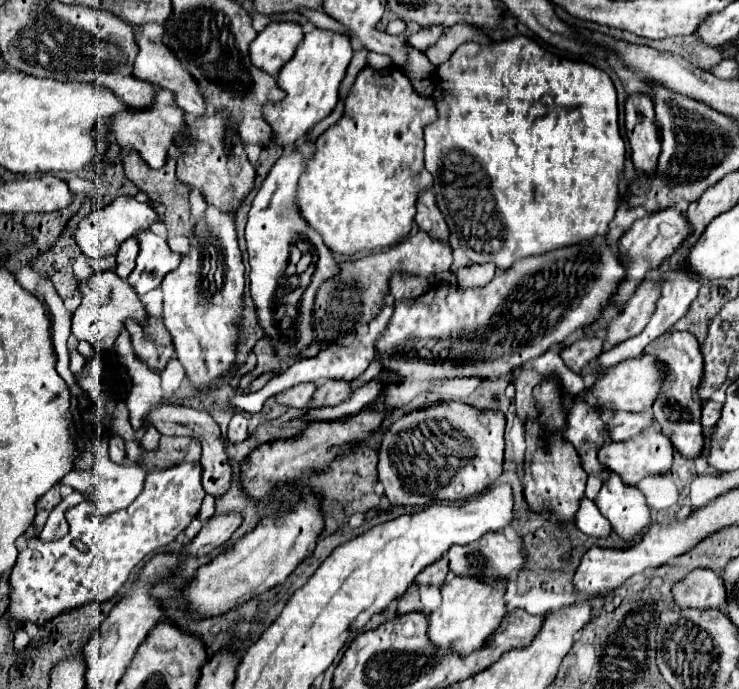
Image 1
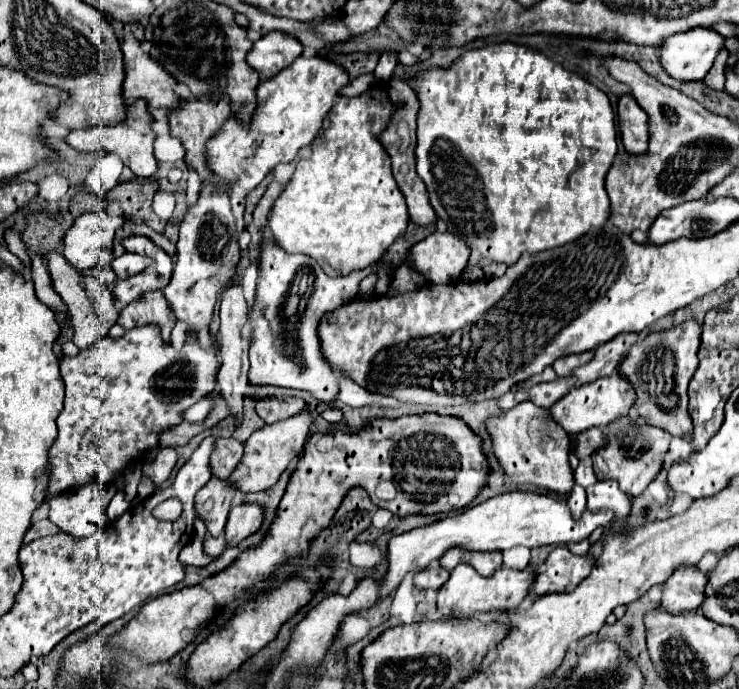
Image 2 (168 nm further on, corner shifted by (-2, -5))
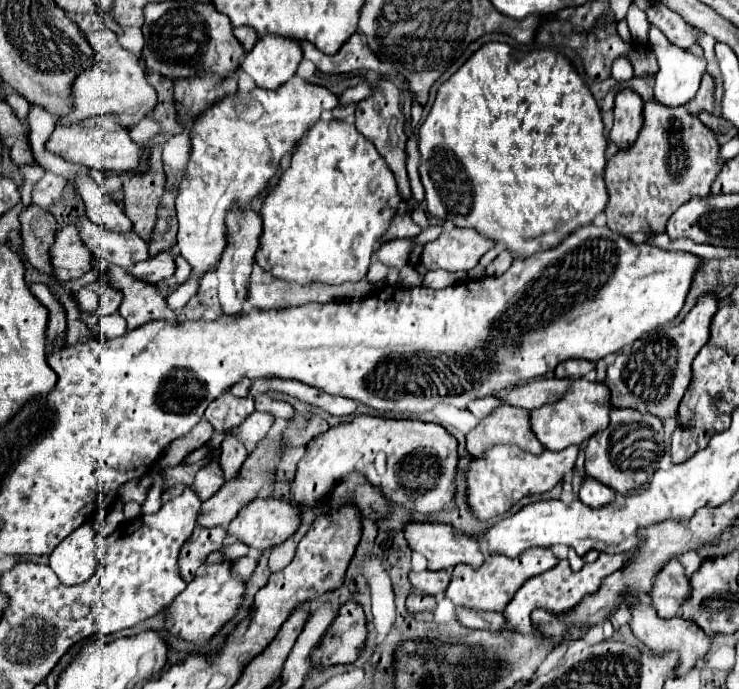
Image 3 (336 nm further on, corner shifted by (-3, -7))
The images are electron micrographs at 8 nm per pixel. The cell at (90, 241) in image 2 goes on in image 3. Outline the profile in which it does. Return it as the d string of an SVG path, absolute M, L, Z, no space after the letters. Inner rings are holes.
M67 225L55 235L55 243L51 247L51 263L55 267L55 275L61 281L71 281L83 277L93 269L91 249L79 237L77 225Z

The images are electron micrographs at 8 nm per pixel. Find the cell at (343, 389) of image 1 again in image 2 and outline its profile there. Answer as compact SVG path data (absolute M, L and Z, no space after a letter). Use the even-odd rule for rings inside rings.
M304 411L304 413L298 413L290 419L284 419L284 421L272 423L272 425L264 425L262 429L252 433L248 437L248 441L244 443L242 461L238 463L238 469L234 469L234 473L230 475L228 483L234 485L242 493L254 493L254 491L270 489L278 481L282 471L288 467L288 463L296 455L302 453L302 445L308 439L308 427L312 425L312 419L314 419L314 415Z

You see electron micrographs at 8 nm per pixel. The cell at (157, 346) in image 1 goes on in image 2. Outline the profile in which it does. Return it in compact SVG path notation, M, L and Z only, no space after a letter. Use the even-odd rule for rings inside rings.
M148 291L146 295L142 295L140 299L128 303L120 311L118 323L124 329L132 329L132 327L154 323L154 325L158 325L162 329L164 339L168 339L176 321L174 321L174 317L170 313L170 307L168 307L162 291Z

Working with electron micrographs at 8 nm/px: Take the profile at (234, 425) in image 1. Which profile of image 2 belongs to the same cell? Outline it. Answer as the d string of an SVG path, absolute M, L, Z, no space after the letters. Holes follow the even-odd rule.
M218 439L214 451L210 455L210 469L212 475L218 479L228 479L230 473L236 469L242 457L244 445L236 439Z

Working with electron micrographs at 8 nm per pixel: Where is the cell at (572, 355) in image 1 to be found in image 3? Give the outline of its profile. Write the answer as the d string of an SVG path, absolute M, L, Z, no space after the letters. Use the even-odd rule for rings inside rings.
M571 359L559 363L555 369L555 377L585 377L589 371L595 369L595 363L585 361L585 359Z

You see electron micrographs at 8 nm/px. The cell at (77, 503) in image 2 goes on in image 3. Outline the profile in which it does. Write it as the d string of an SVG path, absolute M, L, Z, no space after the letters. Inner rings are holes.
M85 521L65 537L49 557L49 565L65 585L87 581L95 571L95 523Z

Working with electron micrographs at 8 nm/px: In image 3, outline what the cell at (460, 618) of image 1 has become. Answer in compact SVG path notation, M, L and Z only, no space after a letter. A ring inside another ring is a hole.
M549 549L523 551L519 559L507 559L505 555L489 555L479 569L471 565L457 565L451 573L451 583L445 595L459 607L485 607L485 611L503 611L529 577L549 571L551 567L555 567L555 563L557 559Z

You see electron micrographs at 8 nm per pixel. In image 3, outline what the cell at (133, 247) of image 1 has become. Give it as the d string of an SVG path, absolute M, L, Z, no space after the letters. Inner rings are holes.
M161 251L157 257L151 257L147 261L141 261L129 269L129 273L137 279L143 279L147 283L159 283L161 279L171 277L175 271L175 261L171 251Z

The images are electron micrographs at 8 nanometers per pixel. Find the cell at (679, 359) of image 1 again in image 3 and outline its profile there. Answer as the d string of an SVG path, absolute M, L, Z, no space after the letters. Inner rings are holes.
M711 295L699 299L695 309L687 313L677 327L663 327L637 339L631 349L617 353L615 363L607 367L607 385L611 387L613 407L629 407L639 413L651 413L659 419L677 417L679 403L691 383L691 363L709 339L709 323L717 311L717 301Z

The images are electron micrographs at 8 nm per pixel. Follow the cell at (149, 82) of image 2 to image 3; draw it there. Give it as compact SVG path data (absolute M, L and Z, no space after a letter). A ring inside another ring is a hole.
M103 27L101 31L87 35L87 39L97 53L97 63L95 63L95 67L91 67L89 71L83 71L75 79L75 83L73 83L75 109L67 117L59 119L59 125L71 125L79 119L87 119L93 115L117 113L119 123L123 123L123 127L129 127L129 129L135 127L157 105L155 89L147 83L145 69L139 65L139 59L133 53L129 53L127 49L123 49L119 45L115 31Z

